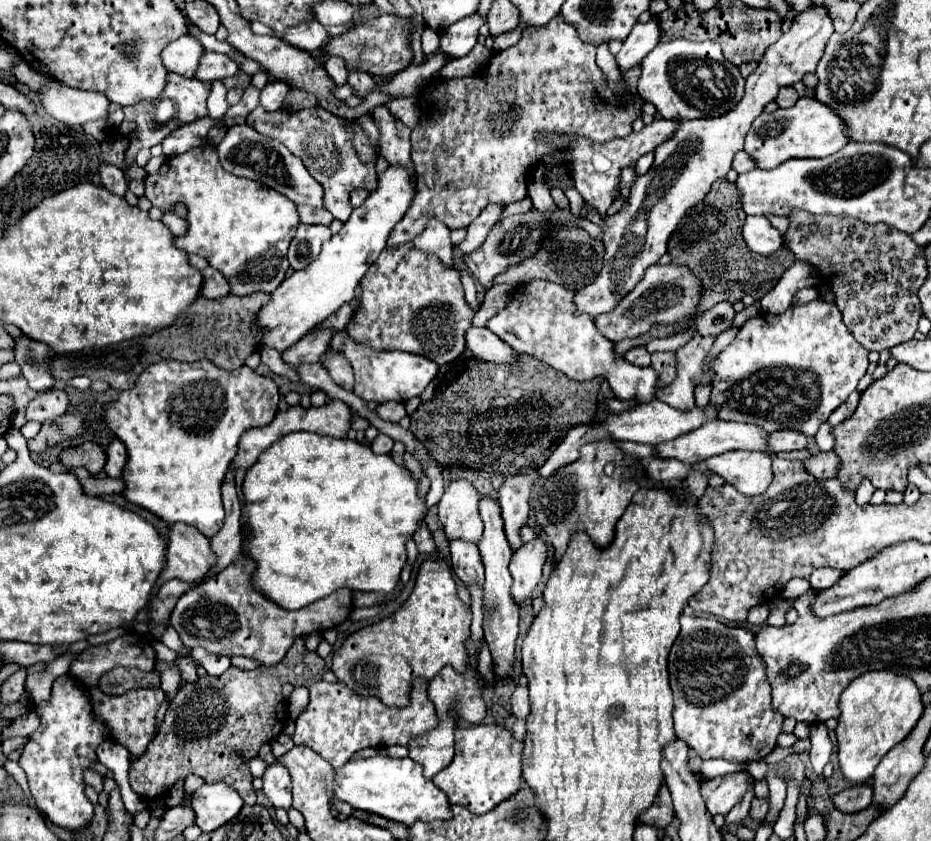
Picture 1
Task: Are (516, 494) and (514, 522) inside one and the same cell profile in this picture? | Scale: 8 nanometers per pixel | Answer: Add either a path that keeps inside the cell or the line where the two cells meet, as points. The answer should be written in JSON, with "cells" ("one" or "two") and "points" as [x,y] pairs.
{"cells":"one","points":[[519,517]]}

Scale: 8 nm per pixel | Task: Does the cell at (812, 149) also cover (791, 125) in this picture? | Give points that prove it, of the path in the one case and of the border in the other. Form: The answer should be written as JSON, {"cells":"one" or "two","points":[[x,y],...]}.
{"cells":"one","points":[[800,140]]}

